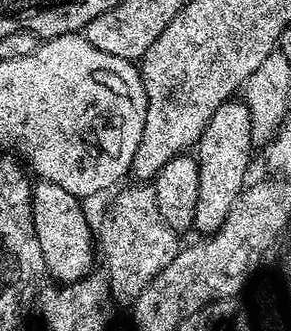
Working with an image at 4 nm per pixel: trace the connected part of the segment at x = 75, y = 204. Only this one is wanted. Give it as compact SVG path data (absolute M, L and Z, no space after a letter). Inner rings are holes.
M38 181L32 187L32 217L36 237L40 241L40 249L44 253L44 261L49 278L59 284L75 283L95 270L96 235L92 223L86 220L86 211L82 208L83 200L77 195L68 193L68 189L60 189L60 185L52 185Z

